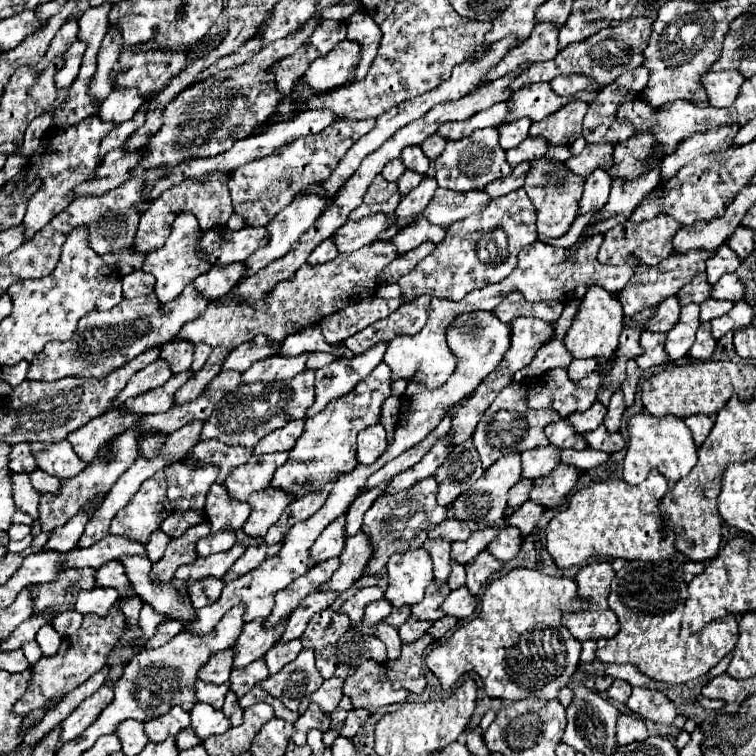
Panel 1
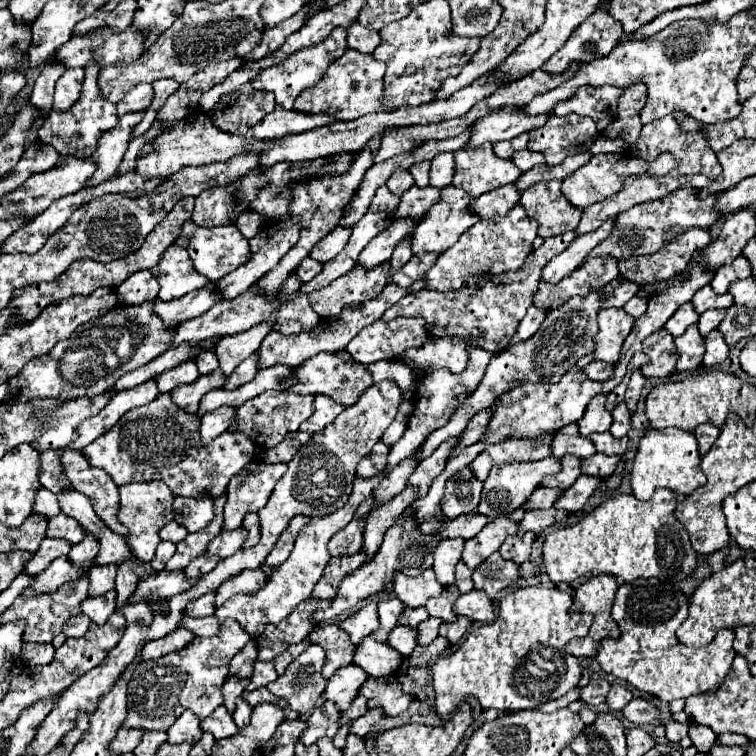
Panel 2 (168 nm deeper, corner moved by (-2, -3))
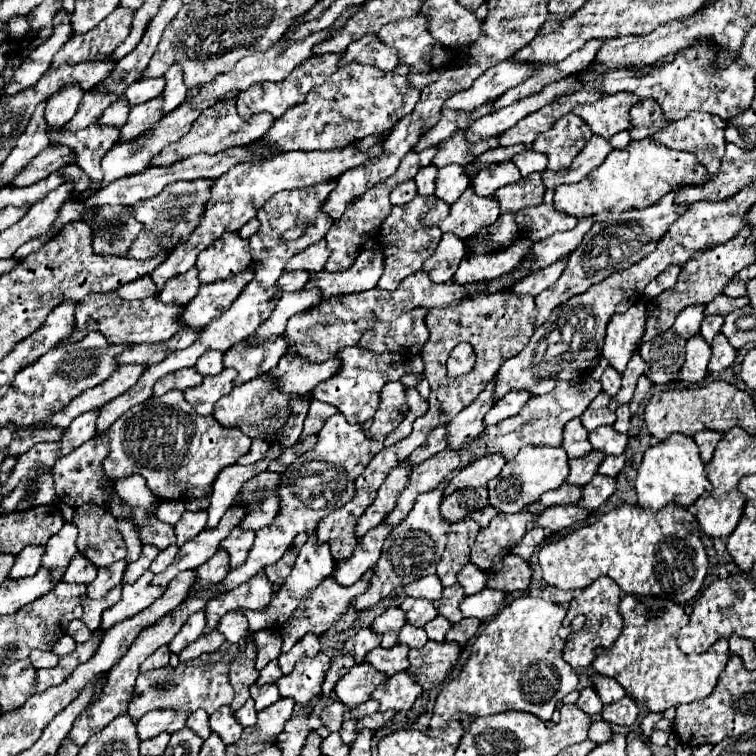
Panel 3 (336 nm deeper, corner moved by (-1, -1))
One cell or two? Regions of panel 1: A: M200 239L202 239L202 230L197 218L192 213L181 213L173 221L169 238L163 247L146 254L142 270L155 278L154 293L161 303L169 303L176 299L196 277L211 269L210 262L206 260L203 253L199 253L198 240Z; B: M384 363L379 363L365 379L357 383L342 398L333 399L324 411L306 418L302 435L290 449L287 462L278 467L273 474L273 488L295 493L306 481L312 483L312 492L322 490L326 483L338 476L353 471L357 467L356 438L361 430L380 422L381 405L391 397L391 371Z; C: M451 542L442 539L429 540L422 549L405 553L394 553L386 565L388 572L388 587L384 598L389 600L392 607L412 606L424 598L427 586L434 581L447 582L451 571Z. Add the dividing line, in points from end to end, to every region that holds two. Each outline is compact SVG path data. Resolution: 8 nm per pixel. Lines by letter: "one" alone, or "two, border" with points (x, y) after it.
A: one
B: one
C: two, border (422, 549), (430, 557), (431, 571), (434, 579)

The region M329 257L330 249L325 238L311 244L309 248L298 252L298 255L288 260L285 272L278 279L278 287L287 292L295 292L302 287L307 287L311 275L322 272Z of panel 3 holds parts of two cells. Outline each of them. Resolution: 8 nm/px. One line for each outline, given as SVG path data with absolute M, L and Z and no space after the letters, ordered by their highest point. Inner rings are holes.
M322 238L319 242L311 244L306 250L298 252L298 255L292 256L291 260L288 260L286 264L285 271L306 270L314 275L325 269L329 257L330 249L328 249L326 239Z
M291 270L285 271L278 279L278 287L283 291L295 292L295 290L307 287L310 281L311 274L306 270Z

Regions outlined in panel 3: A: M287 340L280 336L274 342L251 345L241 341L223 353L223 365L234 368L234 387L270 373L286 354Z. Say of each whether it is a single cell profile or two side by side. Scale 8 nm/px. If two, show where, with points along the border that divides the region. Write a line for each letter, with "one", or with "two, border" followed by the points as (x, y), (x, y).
A: one

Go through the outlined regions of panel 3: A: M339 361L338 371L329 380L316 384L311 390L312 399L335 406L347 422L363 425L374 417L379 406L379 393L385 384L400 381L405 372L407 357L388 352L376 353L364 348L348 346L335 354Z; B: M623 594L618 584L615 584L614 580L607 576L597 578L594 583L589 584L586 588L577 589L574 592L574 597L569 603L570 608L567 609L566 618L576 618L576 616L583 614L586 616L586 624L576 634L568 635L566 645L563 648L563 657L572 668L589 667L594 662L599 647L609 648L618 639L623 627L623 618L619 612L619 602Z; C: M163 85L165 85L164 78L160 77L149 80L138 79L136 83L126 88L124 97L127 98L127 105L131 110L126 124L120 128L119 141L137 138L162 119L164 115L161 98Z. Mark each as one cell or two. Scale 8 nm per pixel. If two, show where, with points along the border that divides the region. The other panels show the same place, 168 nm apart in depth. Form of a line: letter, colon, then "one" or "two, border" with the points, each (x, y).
A: one
B: one
C: two, border (160, 96), (142, 101), (131, 109)

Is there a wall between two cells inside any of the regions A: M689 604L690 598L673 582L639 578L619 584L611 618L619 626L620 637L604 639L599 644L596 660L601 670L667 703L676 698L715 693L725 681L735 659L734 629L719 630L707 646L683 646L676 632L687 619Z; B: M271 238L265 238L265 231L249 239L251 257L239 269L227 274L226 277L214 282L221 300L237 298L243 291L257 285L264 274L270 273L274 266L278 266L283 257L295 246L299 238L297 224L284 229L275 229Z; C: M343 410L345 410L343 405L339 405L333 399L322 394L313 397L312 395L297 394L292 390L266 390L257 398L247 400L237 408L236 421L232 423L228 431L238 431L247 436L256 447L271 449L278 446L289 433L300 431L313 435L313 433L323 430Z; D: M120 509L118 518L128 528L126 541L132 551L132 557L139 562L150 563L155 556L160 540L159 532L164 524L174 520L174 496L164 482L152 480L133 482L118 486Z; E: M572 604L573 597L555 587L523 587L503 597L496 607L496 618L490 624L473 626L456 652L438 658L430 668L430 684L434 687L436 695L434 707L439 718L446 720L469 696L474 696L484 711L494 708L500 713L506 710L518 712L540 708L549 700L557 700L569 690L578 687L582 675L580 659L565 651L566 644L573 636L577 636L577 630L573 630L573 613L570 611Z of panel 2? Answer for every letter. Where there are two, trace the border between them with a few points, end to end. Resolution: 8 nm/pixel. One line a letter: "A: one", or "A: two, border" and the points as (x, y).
A: one
B: one
C: two, border (314, 397), (313, 409), (299, 425), (299, 430)
D: one
E: one

